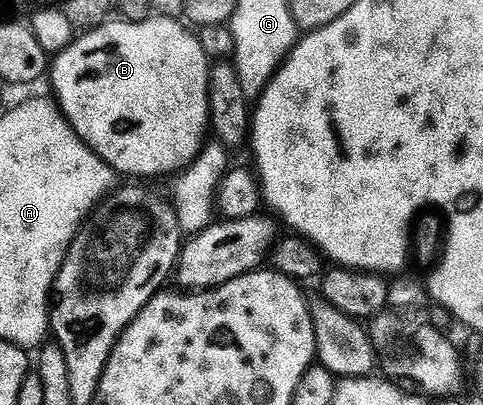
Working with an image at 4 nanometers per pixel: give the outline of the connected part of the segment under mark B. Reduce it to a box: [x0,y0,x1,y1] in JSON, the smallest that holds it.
[51,16,211,180]

